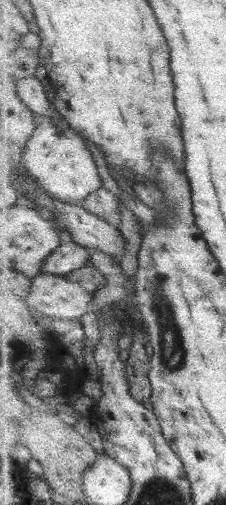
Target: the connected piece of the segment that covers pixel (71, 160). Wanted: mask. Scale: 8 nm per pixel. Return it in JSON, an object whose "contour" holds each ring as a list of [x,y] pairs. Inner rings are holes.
{"contour":[[[46,116],[38,117],[37,128],[32,137],[28,140],[24,155],[23,165],[28,169],[38,184],[42,185],[45,191],[52,196],[72,204],[80,204],[90,194],[94,194],[102,188],[102,179],[98,175],[98,167],[96,161],[92,157],[92,151],[88,149],[88,143],[82,139],[71,127],[67,125],[57,124]]]}

